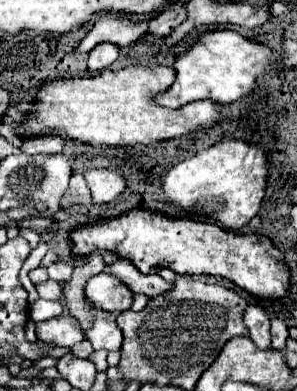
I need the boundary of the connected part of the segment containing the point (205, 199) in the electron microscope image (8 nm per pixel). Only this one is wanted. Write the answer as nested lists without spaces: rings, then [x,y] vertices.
[[[219,141],[209,149],[185,159],[175,165],[163,179],[161,191],[181,209],[191,211],[195,215],[213,217],[217,213],[217,223],[225,229],[241,229],[247,225],[261,209],[261,201],[265,197],[269,175],[267,155],[263,149],[239,141]]]

